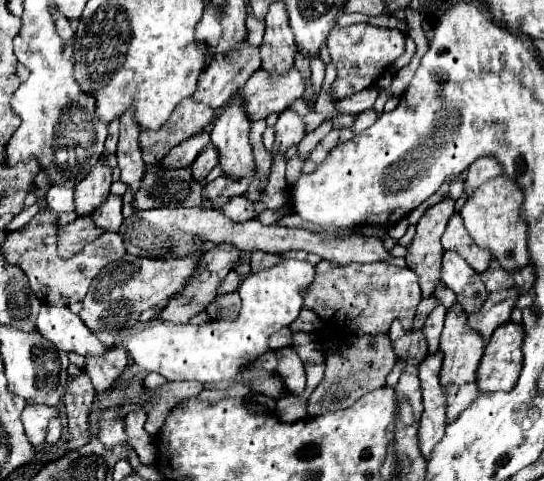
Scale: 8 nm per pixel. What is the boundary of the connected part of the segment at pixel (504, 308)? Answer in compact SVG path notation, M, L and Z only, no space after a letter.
M509 288L489 294L489 300L483 304L483 308L477 314L469 316L469 326L473 326L473 330L477 330L481 338L485 338L485 342L489 342L495 328L503 326L509 320L517 298L519 298L519 288Z

